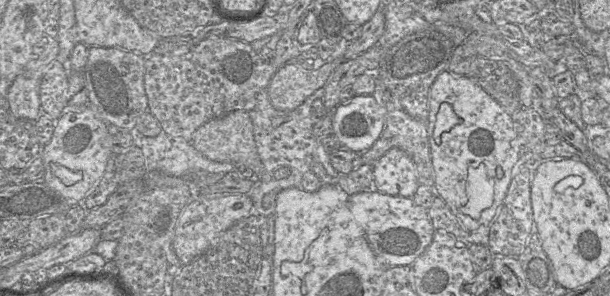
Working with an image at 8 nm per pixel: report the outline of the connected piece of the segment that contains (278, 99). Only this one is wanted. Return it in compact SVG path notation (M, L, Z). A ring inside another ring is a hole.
M348 41L333 44L332 58L317 70L306 70L293 62L280 67L266 89L272 106L291 111L320 87L324 87L336 67L344 61Z

